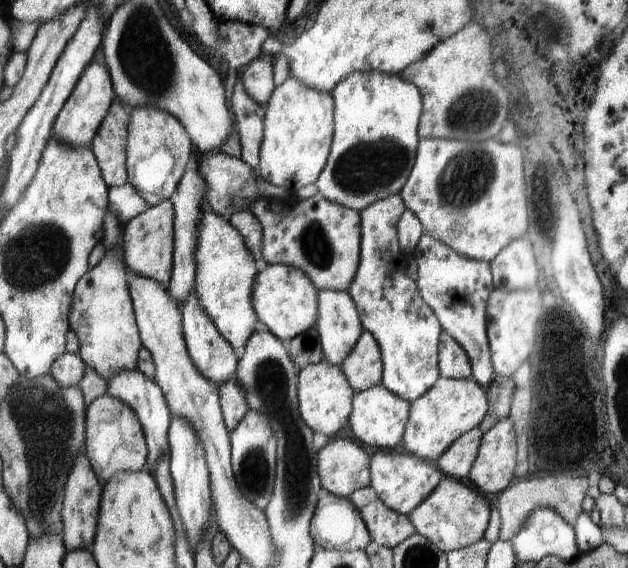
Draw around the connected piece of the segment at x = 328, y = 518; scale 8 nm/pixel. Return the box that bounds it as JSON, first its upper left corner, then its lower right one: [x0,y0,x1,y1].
[310,492,371,550]

